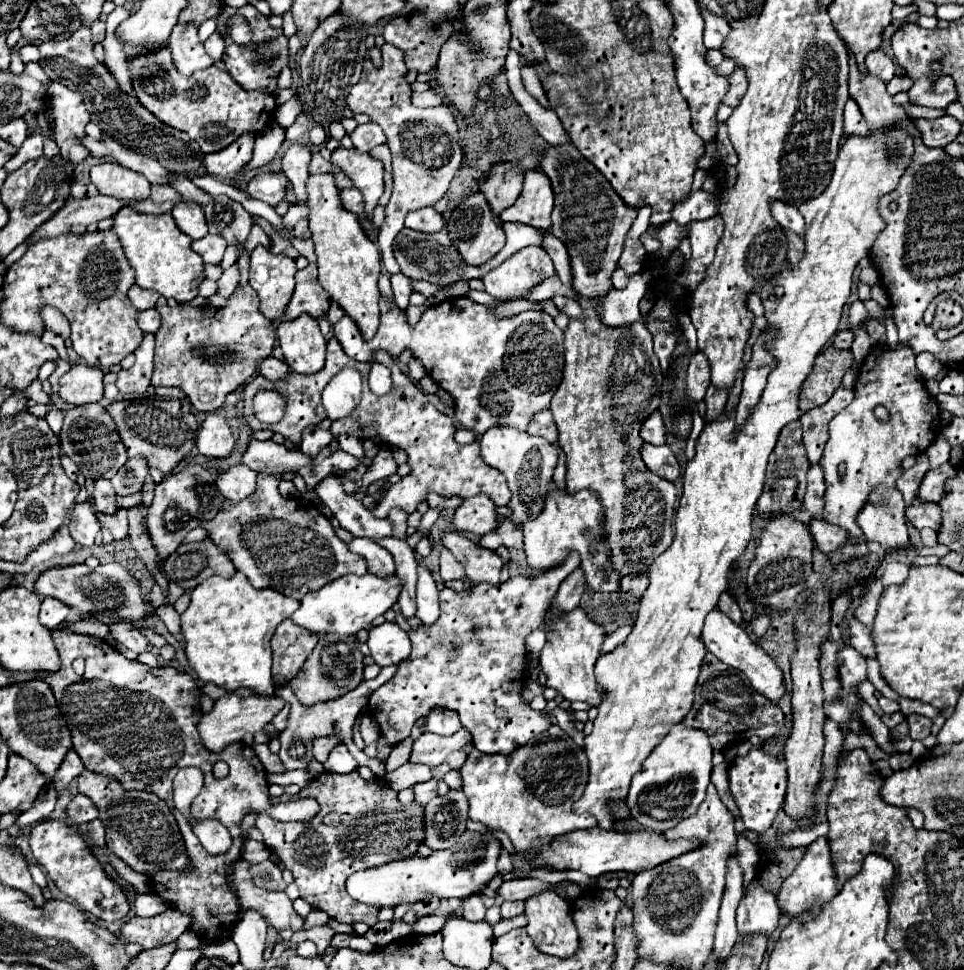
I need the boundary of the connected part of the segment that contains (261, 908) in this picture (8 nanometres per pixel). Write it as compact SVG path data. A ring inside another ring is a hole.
M243 859L233 869L233 889L241 899L243 909L257 909L275 931L303 931L305 919L293 909L285 893L265 891L253 885L249 863Z

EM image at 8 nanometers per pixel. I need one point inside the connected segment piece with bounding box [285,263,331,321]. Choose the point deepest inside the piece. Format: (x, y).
(309, 297)

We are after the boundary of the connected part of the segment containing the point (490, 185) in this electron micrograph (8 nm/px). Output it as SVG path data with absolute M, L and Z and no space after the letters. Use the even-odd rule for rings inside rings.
M495 165L487 181L481 183L481 193L485 195L497 219L507 207L515 203L515 199L521 193L521 185L523 185L523 171L519 167L509 165Z

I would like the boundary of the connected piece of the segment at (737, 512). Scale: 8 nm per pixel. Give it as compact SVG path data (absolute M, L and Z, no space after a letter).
M879 129L877 133L871 131L869 137L849 137L839 149L829 187L817 199L811 199L799 207L801 215L805 217L807 247L803 261L795 269L785 267L759 291L769 327L779 331L779 335L767 343L767 349L777 359L777 367L769 373L763 397L755 405L755 409L751 409L751 415L743 423L737 437L733 437L733 415L721 415L717 421L707 423L701 431L695 445L695 457L687 463L683 475L683 497L679 501L675 517L675 539L671 547L661 553L649 567L649 587L639 601L639 611L631 635L611 653L601 655L595 665L597 683L603 691L607 691L607 697L597 707L599 715L593 721L593 733L585 737L585 755L589 757L589 783L585 787L583 797L573 805L573 811L595 815L601 829L613 827L613 815L607 809L609 801L625 799L631 777L641 771L641 763L649 757L661 737L665 737L665 733L669 733L673 725L681 723L681 719L689 713L693 705L693 689L699 677L701 661L707 653L701 641L703 621L705 615L715 609L719 595L727 589L727 573L731 563L741 557L751 539L751 517L755 503L763 491L767 457L775 447L779 431L789 421L795 421L801 415L797 401L799 387L809 375L817 353L829 343L829 339L837 331L843 305L847 303L847 297L851 293L855 265L859 263L859 259L869 255L875 237L881 229L885 229L885 223L877 213L877 199L897 187L899 177L909 165L911 155L913 137L895 129Z

